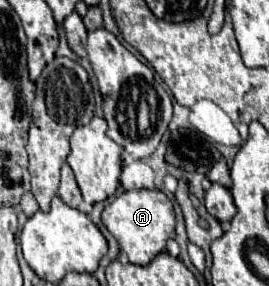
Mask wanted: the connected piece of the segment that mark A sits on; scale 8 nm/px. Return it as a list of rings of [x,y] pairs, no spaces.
[[[128,190],[120,194],[102,212],[102,224],[118,240],[120,250],[136,266],[146,266],[150,260],[166,250],[166,242],[176,236],[176,214],[172,202],[160,190]]]

